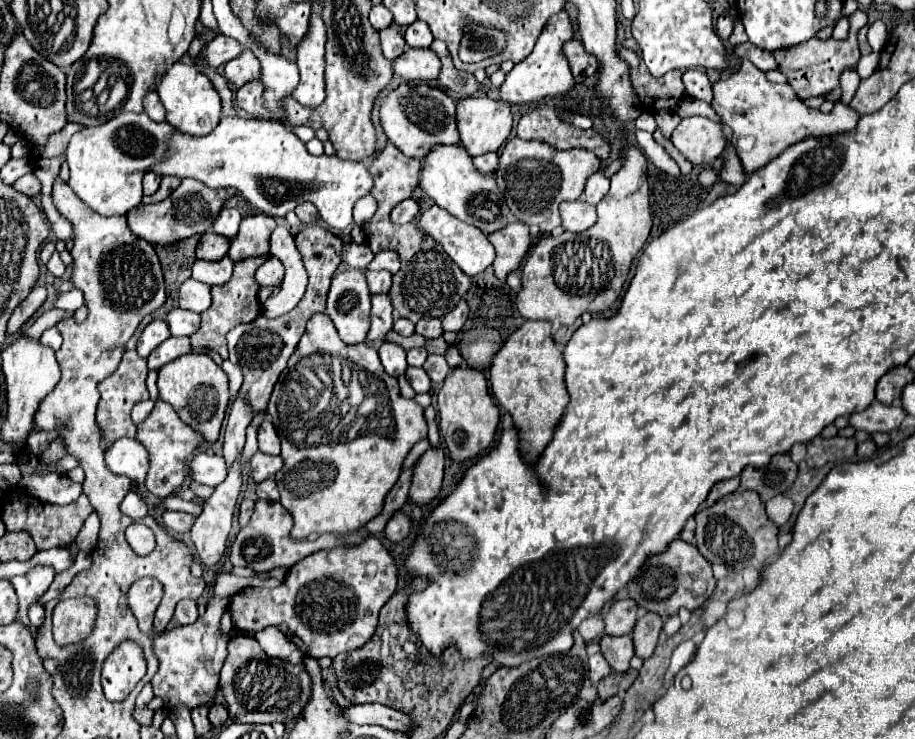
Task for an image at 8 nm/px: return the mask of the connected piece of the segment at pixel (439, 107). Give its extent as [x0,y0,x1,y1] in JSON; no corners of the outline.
[380,82,460,160]

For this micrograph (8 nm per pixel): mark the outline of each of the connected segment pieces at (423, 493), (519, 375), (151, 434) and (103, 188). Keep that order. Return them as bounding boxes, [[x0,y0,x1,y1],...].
[[408,448,444,506],[490,320,568,462],[136,400,204,498],[66,112,174,216]]

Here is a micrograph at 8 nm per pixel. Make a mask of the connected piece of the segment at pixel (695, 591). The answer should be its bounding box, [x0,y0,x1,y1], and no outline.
[628,538,716,616]

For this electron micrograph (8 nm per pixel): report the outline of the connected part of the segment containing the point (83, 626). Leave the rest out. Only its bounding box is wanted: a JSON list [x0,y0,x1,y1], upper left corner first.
[54,596,96,646]

